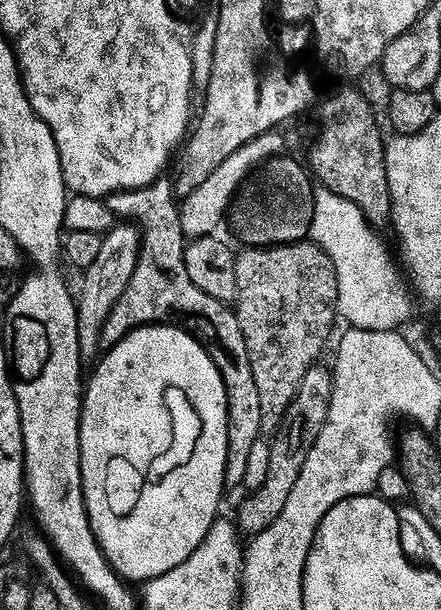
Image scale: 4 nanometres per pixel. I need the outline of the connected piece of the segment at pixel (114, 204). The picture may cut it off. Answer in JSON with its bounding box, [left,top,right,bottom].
[106,182,188,278]

